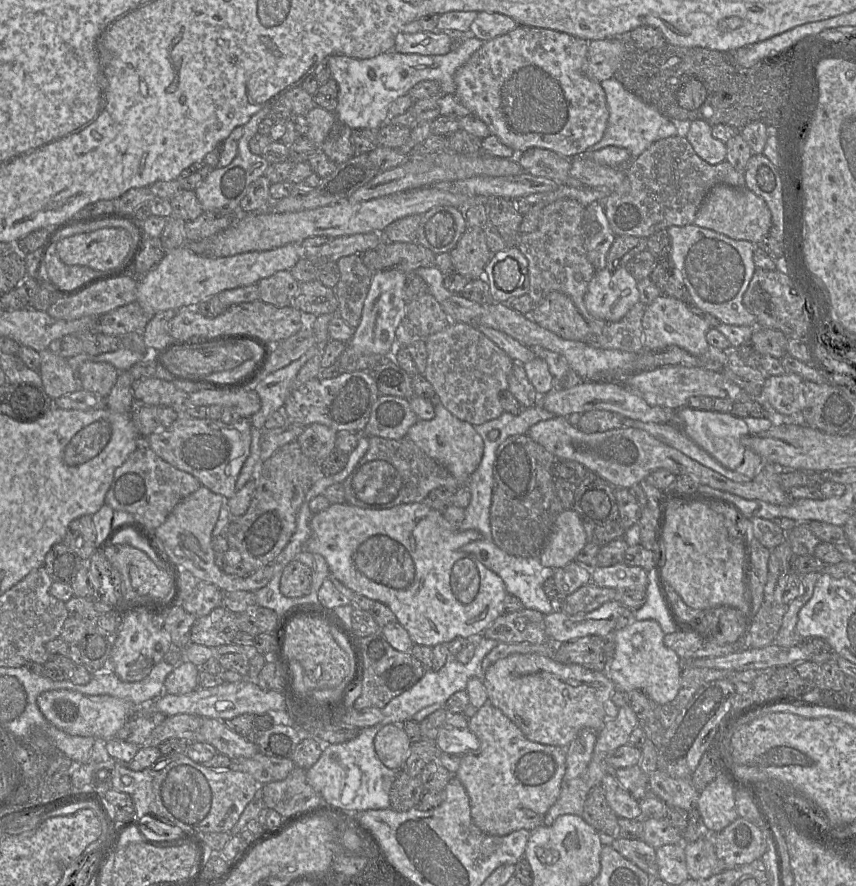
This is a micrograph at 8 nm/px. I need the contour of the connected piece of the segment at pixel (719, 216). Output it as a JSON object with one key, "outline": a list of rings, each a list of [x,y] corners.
{"outline":[[[726,184],[715,185],[704,198],[694,224],[714,230],[734,240],[746,240],[757,245],[769,235],[772,215],[766,202],[747,187],[732,187]]]}

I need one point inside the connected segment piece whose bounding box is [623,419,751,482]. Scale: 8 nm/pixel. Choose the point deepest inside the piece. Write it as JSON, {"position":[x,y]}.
{"position":[670,434]}

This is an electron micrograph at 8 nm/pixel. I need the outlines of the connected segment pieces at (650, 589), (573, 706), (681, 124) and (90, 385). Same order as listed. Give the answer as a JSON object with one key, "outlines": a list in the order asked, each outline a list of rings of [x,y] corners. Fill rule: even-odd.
{"outlines":[[[[653,570],[648,572],[646,602],[640,609],[634,611],[634,614],[636,621],[657,621],[665,635],[676,632],[676,627],[673,624],[658,591]]],[[[512,654],[496,661],[483,674],[488,702],[500,709],[524,736],[544,745],[566,748],[584,729],[599,732],[607,719],[604,704],[617,689],[602,672],[577,664],[561,664],[538,654]]],[[[614,78],[600,83],[606,94],[609,118],[604,135],[595,145],[588,149],[589,152],[608,146],[616,146],[627,149],[633,160],[658,140],[676,135],[686,136],[691,121],[671,120],[661,114],[654,106],[641,101],[628,92]]],[[[85,361],[78,369],[80,387],[102,397],[107,397],[117,380],[118,371],[107,362]]]]}

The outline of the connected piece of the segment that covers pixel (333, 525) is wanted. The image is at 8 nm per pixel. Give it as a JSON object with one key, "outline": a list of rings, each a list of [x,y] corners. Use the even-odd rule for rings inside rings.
{"outline":[[[347,502],[330,504],[325,510],[313,514],[310,526],[311,535],[303,545],[303,550],[322,555],[328,564],[330,573],[349,589],[387,605],[396,616],[397,621],[406,629],[413,644],[434,647],[438,644],[448,643],[457,637],[469,639],[469,644],[472,641],[477,644],[477,638],[483,631],[504,614],[503,603],[508,592],[503,580],[486,568],[473,553],[467,551],[467,544],[483,539],[483,535],[477,530],[453,529],[444,518],[443,512],[432,509],[423,502],[400,504],[381,510],[365,509]]]}

